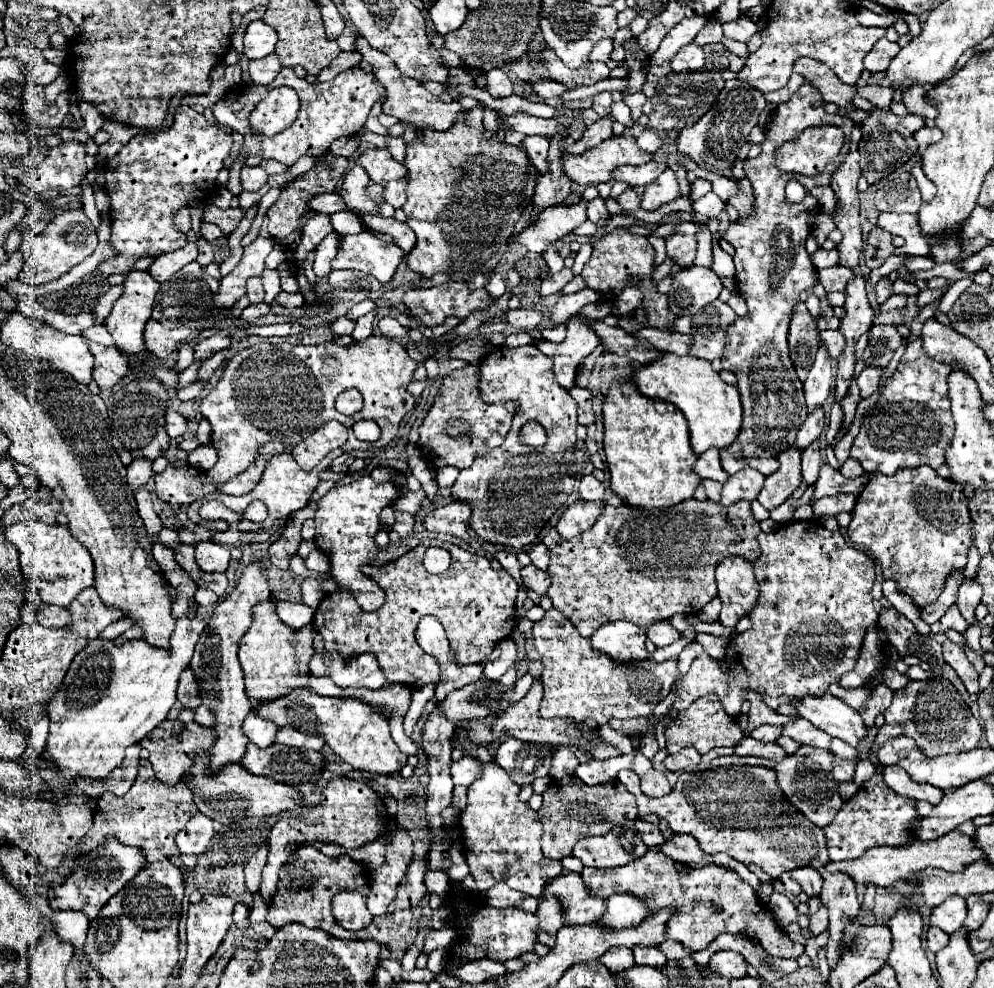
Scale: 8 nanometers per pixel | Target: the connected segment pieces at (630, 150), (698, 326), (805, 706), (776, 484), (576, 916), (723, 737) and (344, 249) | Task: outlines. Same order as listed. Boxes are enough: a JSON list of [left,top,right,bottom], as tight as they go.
[[564,136,654,186],[690,300,736,360],[794,694,868,748],[758,448,802,510],[536,872,606,948],[665,694,744,755],[334,232,406,284]]

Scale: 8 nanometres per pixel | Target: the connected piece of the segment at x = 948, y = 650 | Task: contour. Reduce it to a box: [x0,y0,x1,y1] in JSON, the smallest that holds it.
[942,640,978,700]

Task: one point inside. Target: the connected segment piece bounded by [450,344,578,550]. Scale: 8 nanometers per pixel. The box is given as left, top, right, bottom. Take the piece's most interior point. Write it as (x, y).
(513, 491)

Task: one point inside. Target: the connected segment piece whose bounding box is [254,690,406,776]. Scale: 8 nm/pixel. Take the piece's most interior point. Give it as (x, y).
(358, 735)

